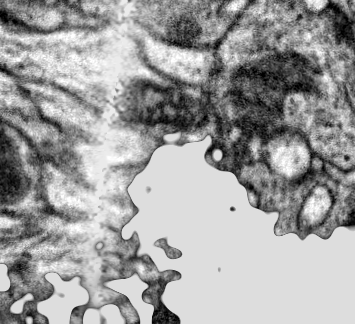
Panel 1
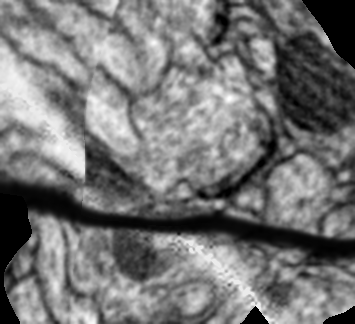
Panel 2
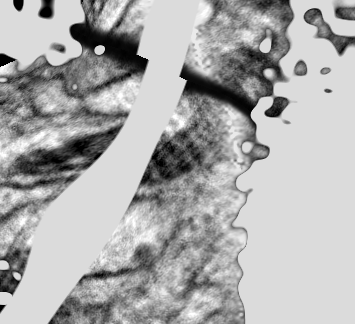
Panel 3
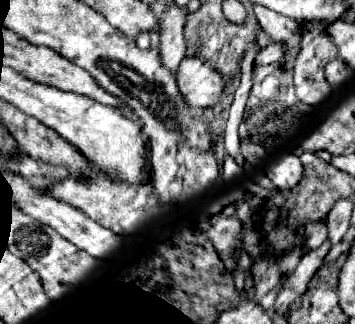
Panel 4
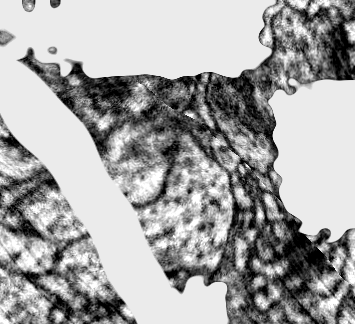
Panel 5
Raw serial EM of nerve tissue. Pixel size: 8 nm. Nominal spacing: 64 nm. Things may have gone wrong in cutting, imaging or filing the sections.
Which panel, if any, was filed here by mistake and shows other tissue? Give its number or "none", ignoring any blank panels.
none

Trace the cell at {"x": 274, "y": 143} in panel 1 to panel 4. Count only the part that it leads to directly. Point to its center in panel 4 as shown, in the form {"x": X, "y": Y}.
{"x": 284, "y": 168}

